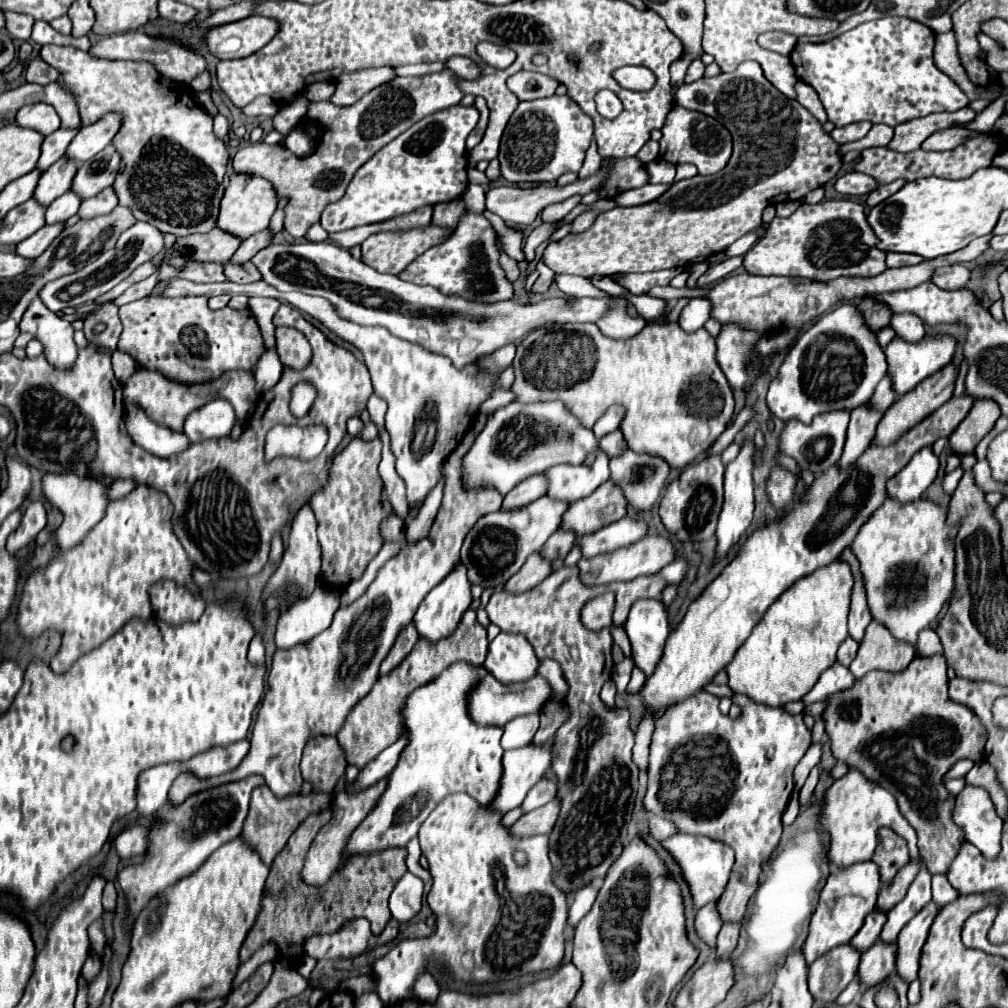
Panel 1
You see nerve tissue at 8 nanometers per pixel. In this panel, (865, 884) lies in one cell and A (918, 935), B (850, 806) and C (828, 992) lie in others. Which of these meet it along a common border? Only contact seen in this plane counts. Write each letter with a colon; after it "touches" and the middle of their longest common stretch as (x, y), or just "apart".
A: apart
B: touches (851, 864)
C: touches (827, 952)

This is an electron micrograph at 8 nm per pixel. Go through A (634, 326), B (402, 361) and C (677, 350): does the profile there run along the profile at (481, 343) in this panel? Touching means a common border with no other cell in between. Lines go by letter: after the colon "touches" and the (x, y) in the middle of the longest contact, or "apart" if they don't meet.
A: touches (606, 310)
B: touches (369, 325)
C: touches (575, 323)

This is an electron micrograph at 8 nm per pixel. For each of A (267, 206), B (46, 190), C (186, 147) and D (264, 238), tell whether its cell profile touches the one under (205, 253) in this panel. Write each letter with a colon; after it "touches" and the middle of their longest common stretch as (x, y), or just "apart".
A: touches (229, 232)
B: apart
C: touches (197, 233)
D: touches (236, 249)

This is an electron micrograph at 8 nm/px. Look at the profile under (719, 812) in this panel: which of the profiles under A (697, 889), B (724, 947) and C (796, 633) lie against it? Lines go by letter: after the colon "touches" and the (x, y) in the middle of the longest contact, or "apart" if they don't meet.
A: touches (722, 842)
B: touches (732, 921)
C: touches (761, 702)

